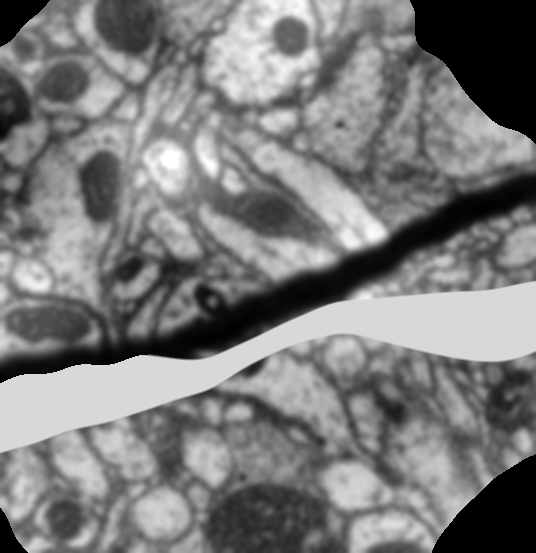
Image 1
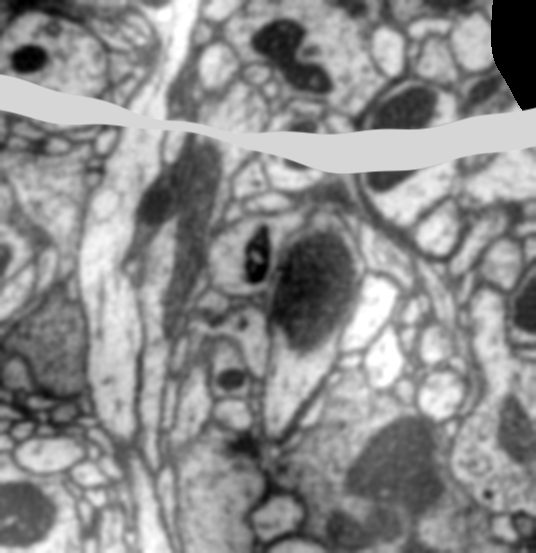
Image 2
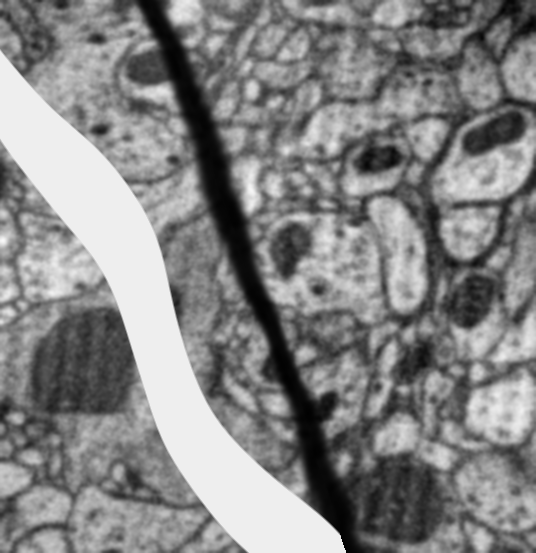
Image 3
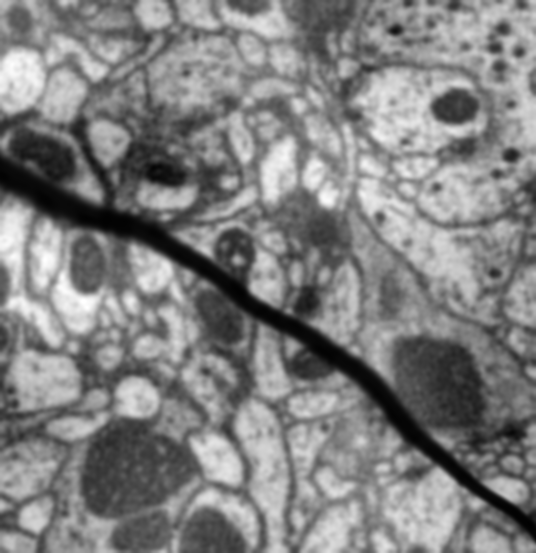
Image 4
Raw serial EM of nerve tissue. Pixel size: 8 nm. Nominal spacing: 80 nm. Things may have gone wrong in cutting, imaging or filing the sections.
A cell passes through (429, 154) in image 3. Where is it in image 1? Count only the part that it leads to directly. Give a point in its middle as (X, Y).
(31, 278)

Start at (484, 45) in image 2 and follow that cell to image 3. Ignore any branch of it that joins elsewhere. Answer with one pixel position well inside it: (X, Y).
(529, 68)

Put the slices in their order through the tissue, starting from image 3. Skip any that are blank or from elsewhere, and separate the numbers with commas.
3, 4, 1, 2

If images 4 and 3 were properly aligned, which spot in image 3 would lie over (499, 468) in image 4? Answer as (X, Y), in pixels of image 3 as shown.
(19, 448)

